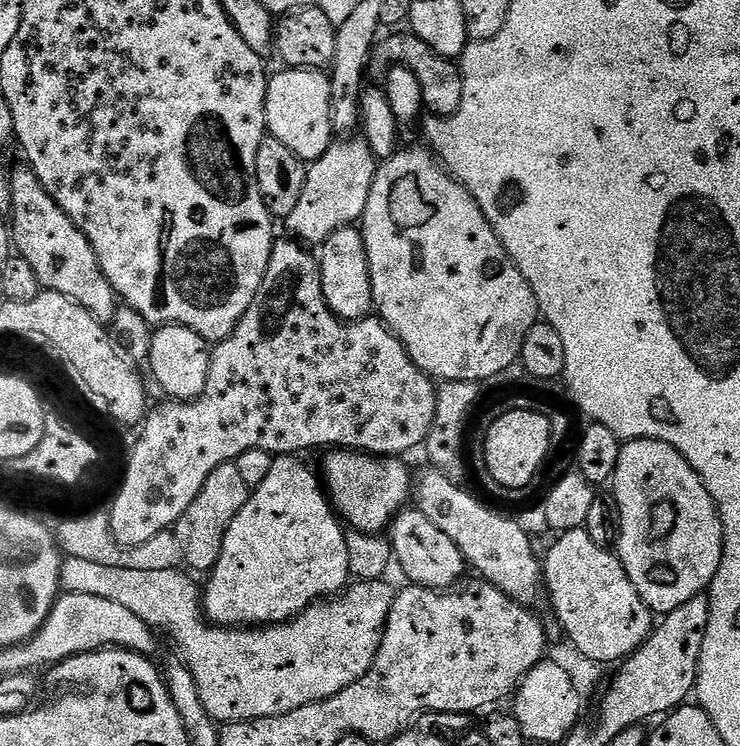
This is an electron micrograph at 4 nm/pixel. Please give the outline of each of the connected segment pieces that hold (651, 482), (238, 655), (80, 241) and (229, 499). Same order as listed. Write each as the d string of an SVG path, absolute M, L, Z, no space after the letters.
M627 441L620 449L610 492L620 507L618 555L645 606L653 613L667 614L678 610L682 602L690 602L690 598L707 593L724 557L724 527L704 479L693 470L690 462L686 462L686 458L666 442Z
M67 557L63 561L60 570L60 582L64 592L94 594L98 598L107 598L110 602L118 602L125 610L138 614L138 618L142 618L142 622L146 622L149 628L159 630L161 633L164 631L176 643L177 650L181 652L177 653L182 657L184 663L187 664L190 674L194 674L194 682L198 682L198 698L202 698L202 706L206 706L206 714L210 714L210 718L220 726L233 724L234 722L246 722L254 718L274 718L282 714L290 714L290 710L298 710L298 706L310 706L314 702L322 702L326 698L334 698L334 694L338 694L338 690L346 690L346 686L354 686L354 682L358 682L358 678L362 678L367 674L374 662L374 658L378 654L380 643L384 637L384 627L390 614L390 606L396 597L396 592L394 588L387 584L387 579L362 580L345 588L335 598L325 598L316 601L315 604L311 604L302 614L298 614L293 620L288 620L284 624L248 626L245 628L240 626L217 626L211 623L204 614L201 585L196 585L191 580L193 577L187 571L184 571L185 573L180 571L179 567L159 571L132 570L124 569L122 566L102 566L101 563L86 562L85 559Z
M27 166L11 173L12 210L10 213L10 235L15 251L38 274L41 289L66 294L73 304L82 306L101 324L111 325L118 307L116 291L110 286L102 266L82 230L70 222L66 210L46 194L42 182Z
M235 462L218 466L210 473L210 478L206 478L206 483L203 484L202 491L198 493L198 498L190 502L186 514L178 518L174 529L180 559L184 564L189 564L187 567L193 573L211 573L212 567L216 565L222 554L222 542L226 542L226 530L230 530L230 522L234 522L242 506L246 506L249 495L250 489L246 486L246 481L242 479Z

